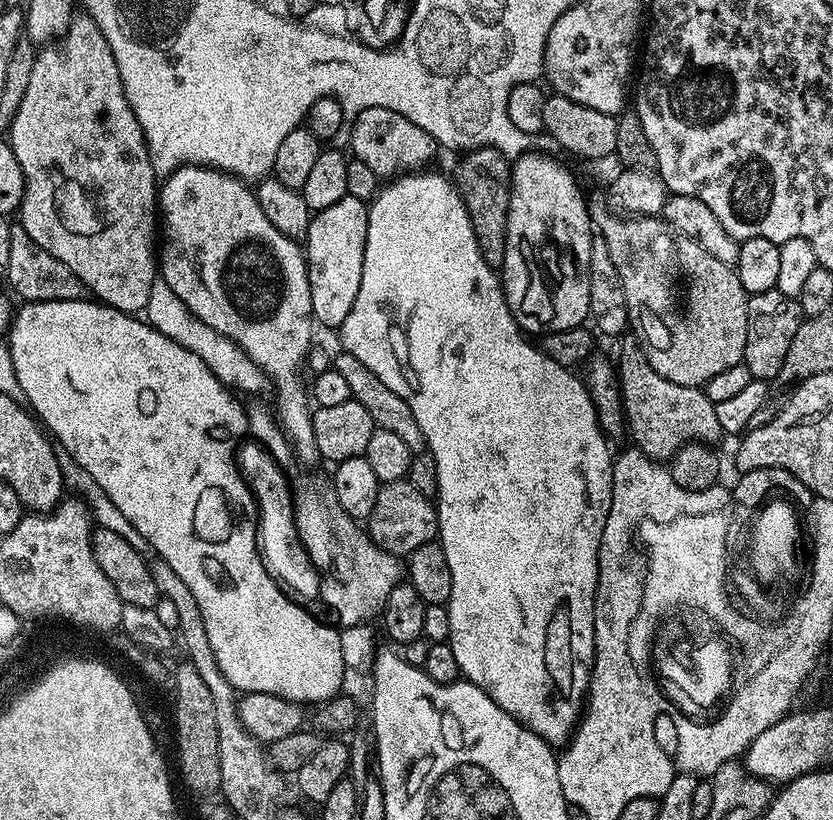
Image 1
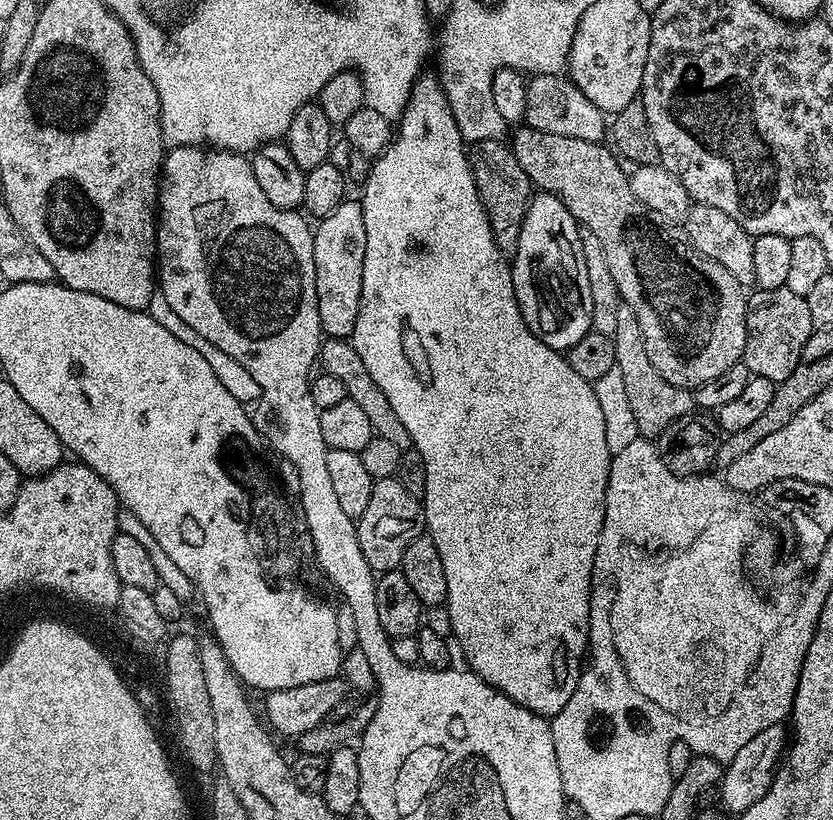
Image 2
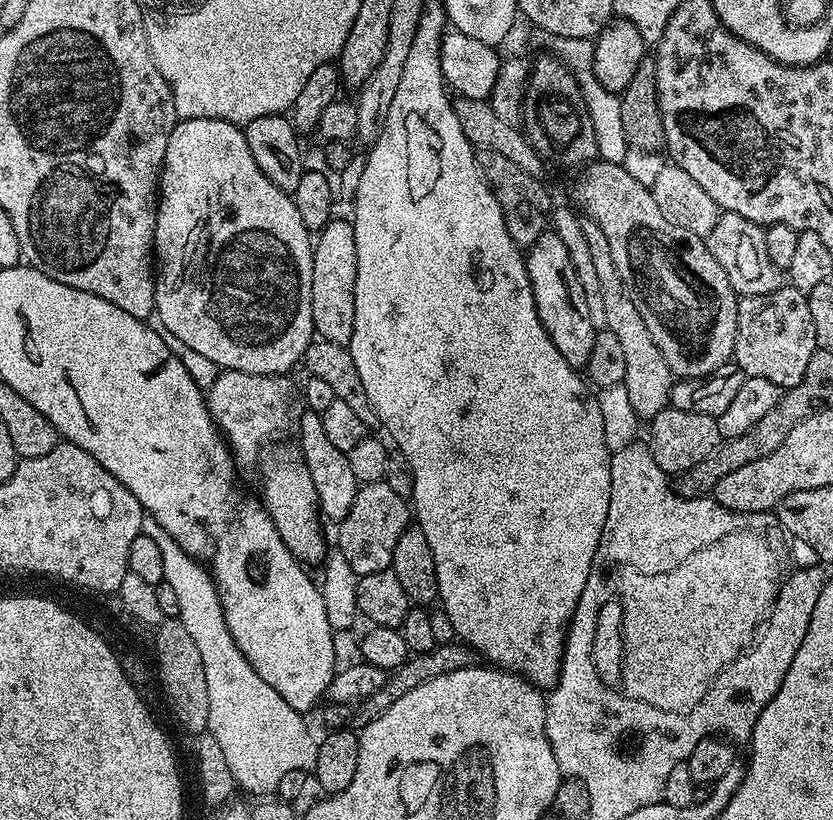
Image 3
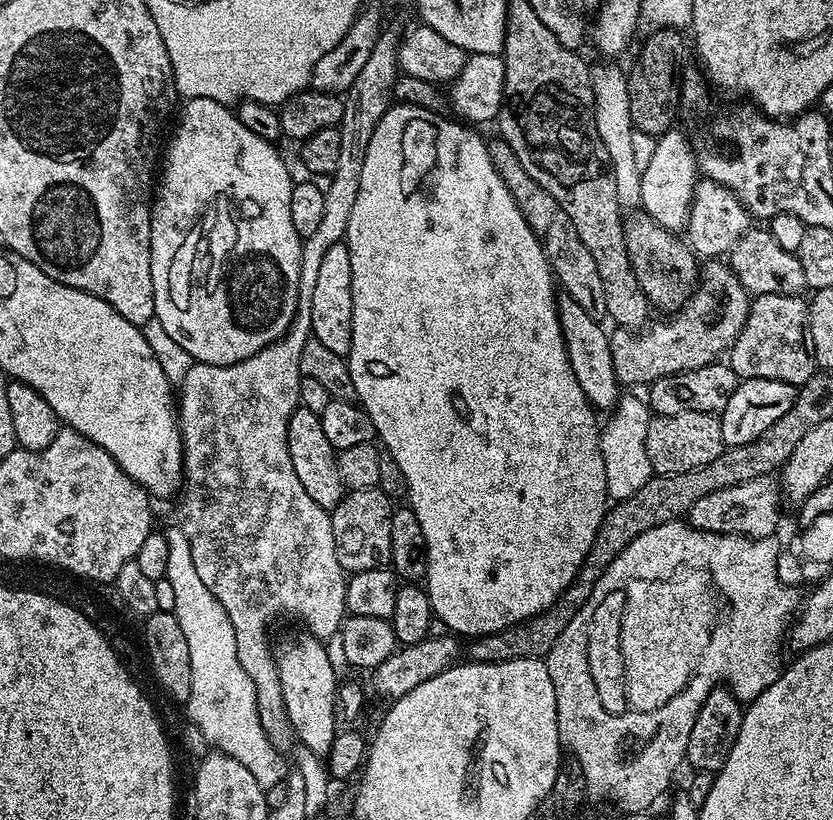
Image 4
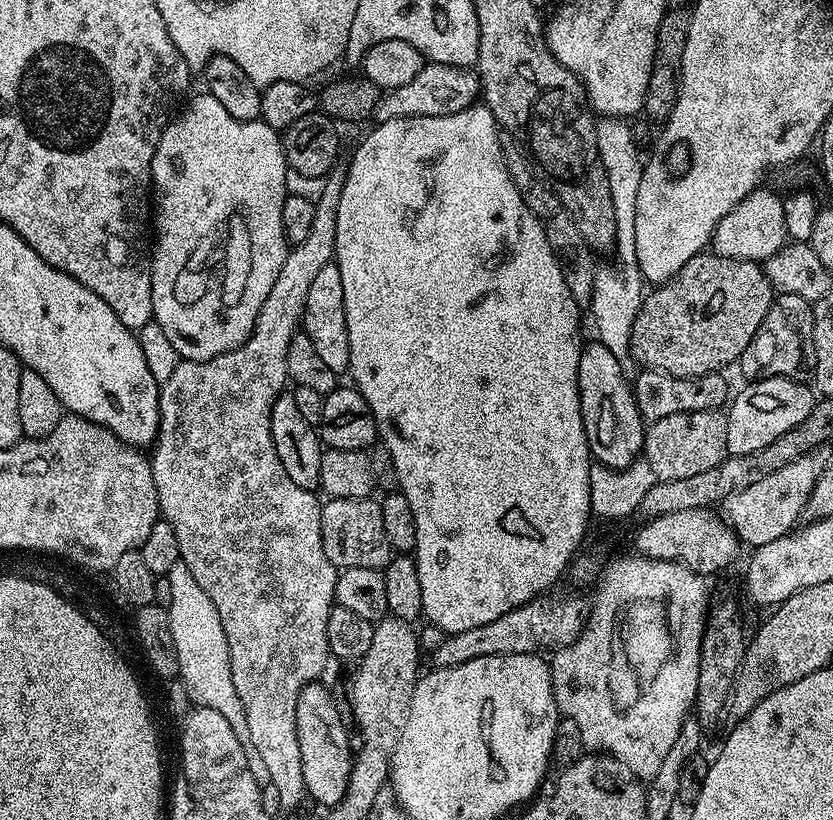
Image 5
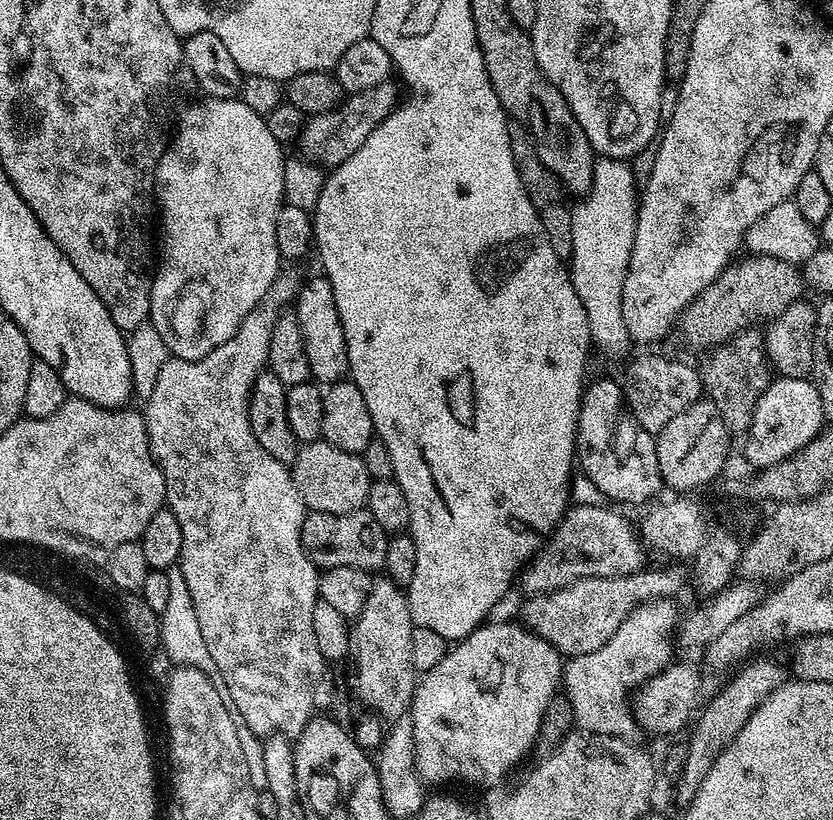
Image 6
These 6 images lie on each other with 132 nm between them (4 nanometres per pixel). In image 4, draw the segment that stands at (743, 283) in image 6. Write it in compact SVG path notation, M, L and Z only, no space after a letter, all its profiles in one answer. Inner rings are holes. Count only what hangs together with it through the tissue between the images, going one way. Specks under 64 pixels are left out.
M727 263L705 264L708 265L705 268L703 265L698 287L691 293L682 310L677 311L671 318L664 318L661 324L653 323L645 327L642 332L645 340L635 331L619 326L608 332L610 359L614 362L616 381L622 386L650 386L659 376L689 372L707 364L715 364L731 349L742 326L746 326L750 294ZM660 340L664 340L664 344Z

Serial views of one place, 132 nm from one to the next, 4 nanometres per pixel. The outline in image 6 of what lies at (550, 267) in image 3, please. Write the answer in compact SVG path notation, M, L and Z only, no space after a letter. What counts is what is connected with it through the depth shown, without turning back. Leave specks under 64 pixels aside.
M596 380L587 385L580 398L580 417L576 423L576 454L578 468L598 486L609 501L620 504L647 505L662 481L658 470L656 437L642 430L640 423L624 402L624 390L612 380Z

